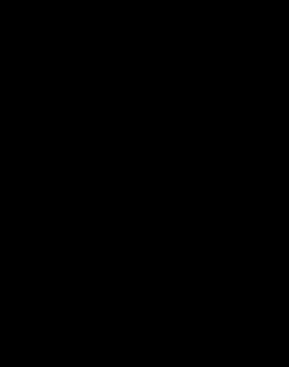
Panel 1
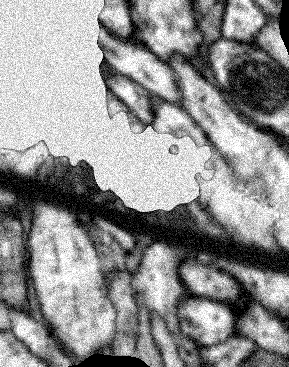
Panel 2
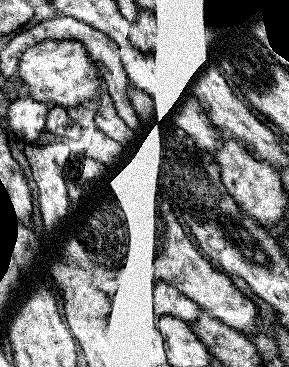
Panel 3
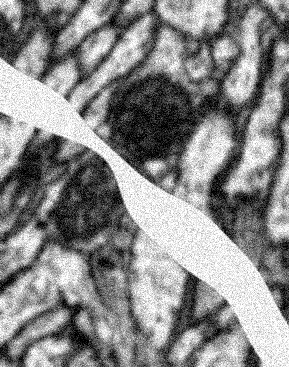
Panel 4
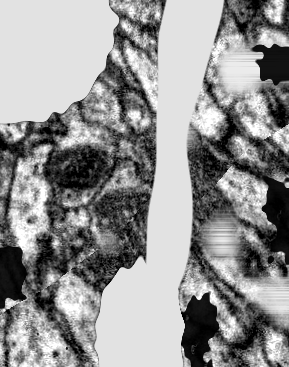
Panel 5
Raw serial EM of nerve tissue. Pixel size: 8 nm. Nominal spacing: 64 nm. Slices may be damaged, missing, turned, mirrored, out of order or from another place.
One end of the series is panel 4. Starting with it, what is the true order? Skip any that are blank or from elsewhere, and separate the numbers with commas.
4, 2, 3, 5

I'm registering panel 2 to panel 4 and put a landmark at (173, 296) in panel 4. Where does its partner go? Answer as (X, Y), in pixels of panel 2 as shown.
(54, 291)

